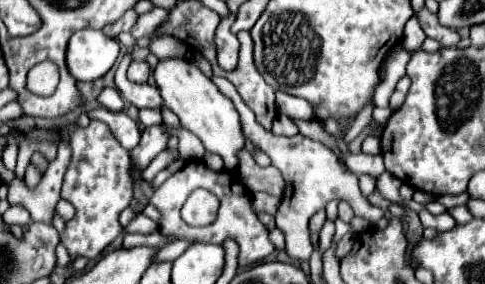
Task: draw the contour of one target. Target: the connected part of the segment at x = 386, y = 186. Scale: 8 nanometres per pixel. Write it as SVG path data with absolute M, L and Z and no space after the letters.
M385 171L377 178L376 190L391 203L397 203L404 207L408 207L417 213L426 209L423 204L417 203L414 200L405 201L401 198L399 194L399 187L402 183L402 181L399 181L399 179Z

